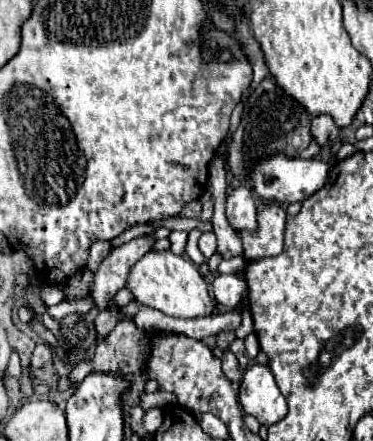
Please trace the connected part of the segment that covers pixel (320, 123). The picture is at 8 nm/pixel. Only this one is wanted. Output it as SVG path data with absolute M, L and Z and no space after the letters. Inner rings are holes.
M329 114L315 116L311 122L311 132L315 142L319 142L321 146L339 138L339 126L333 122L333 118L329 118Z

